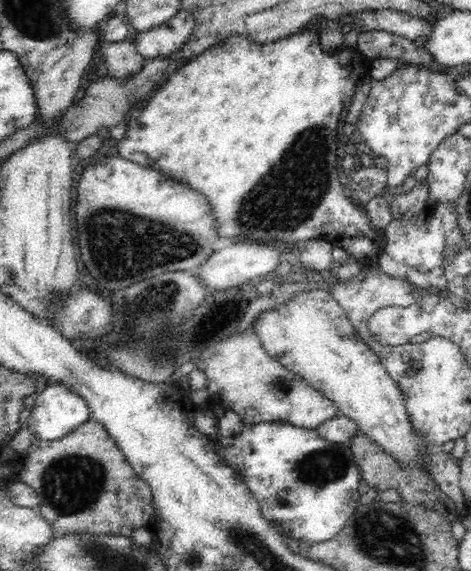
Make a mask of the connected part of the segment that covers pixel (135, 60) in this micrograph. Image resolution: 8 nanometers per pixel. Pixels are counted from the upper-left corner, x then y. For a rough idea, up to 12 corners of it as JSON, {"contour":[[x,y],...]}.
{"contour":[[131,40],[100,41],[108,75],[134,77],[145,58]]}

